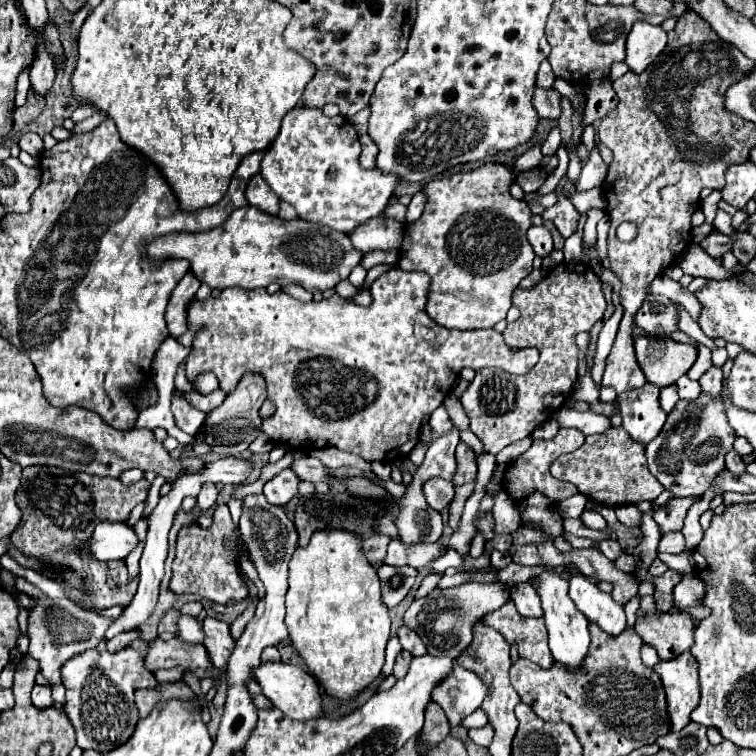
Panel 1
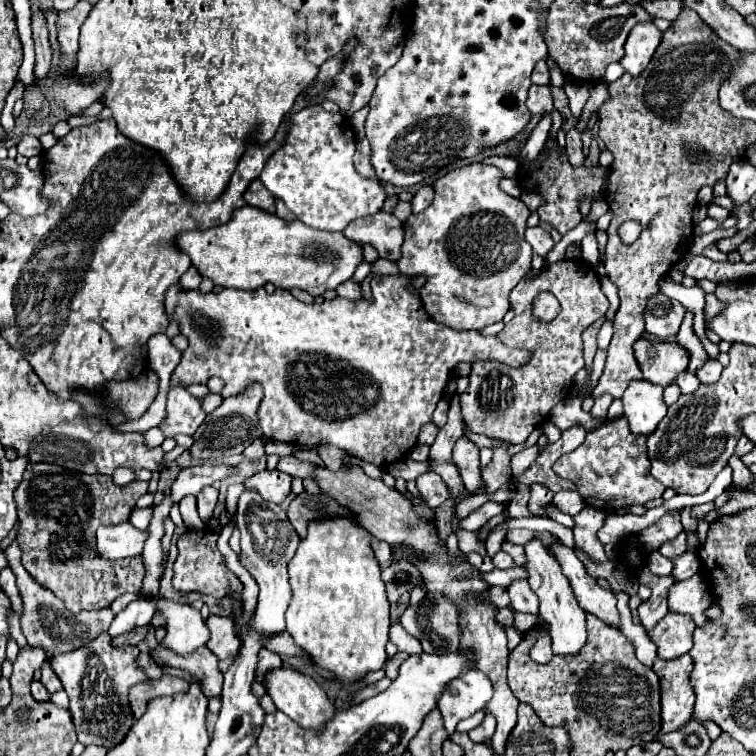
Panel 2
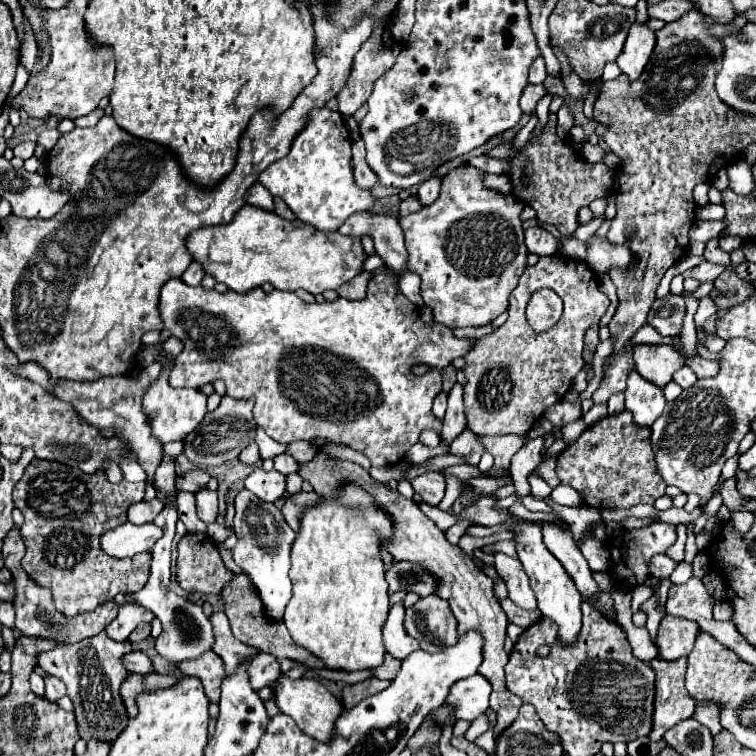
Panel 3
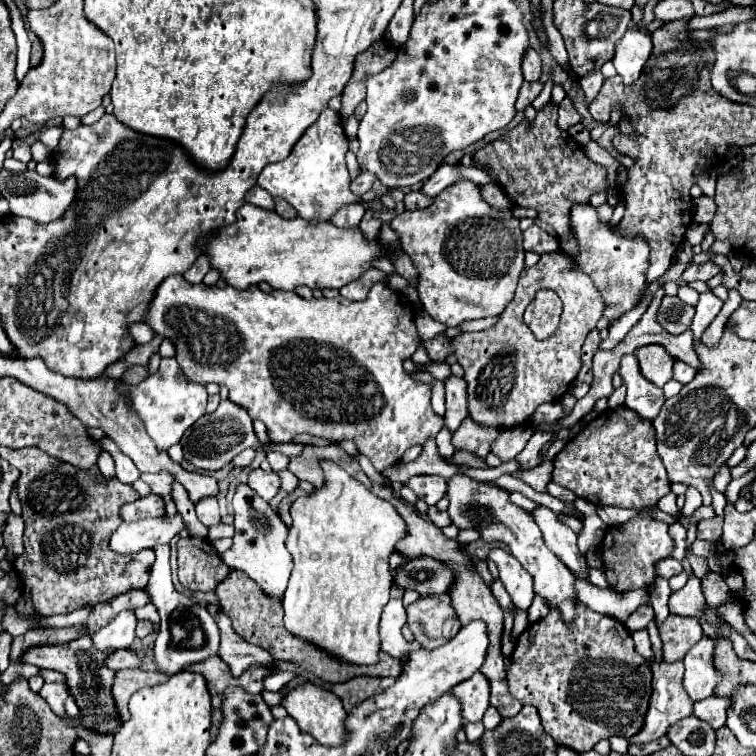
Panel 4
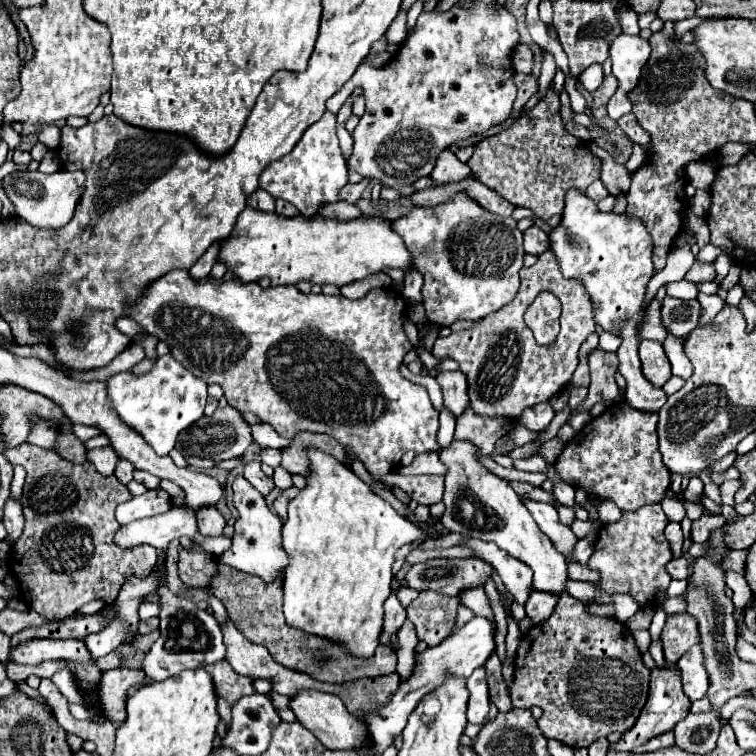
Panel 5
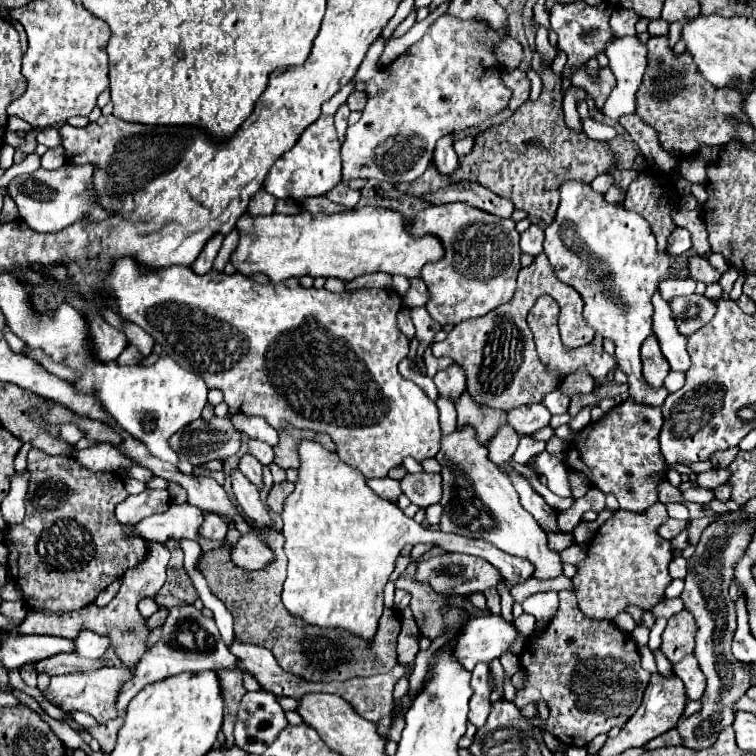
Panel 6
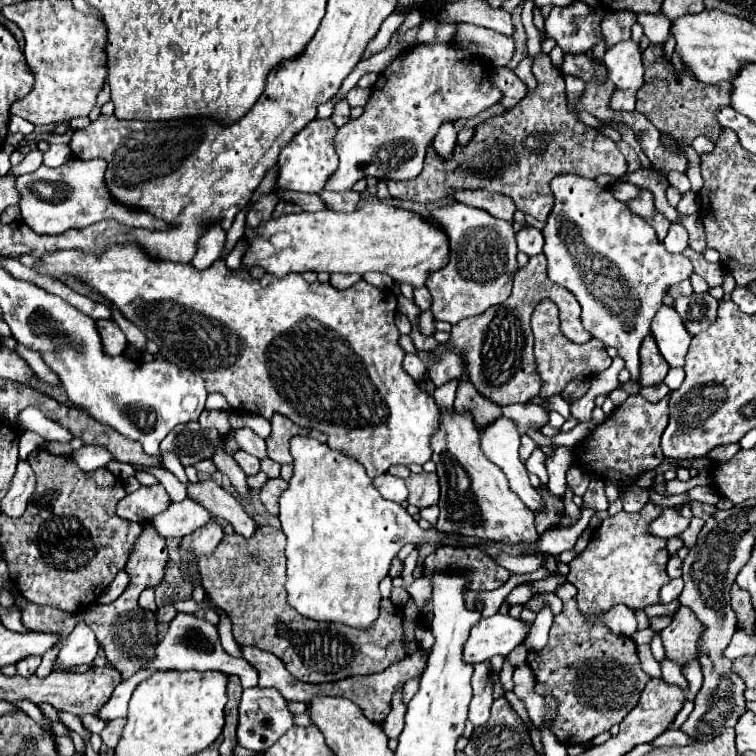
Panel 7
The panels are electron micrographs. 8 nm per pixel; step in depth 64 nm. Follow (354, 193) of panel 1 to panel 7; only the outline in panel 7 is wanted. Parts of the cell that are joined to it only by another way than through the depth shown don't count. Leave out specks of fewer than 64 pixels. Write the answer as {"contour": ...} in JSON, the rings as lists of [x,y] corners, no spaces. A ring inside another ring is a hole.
{"contour":[[[316,118],[302,132],[296,134],[296,140],[280,152],[278,158],[278,176],[276,190],[294,190],[294,192],[322,192],[330,176],[338,168],[338,154],[334,150],[336,126],[330,118]]]}

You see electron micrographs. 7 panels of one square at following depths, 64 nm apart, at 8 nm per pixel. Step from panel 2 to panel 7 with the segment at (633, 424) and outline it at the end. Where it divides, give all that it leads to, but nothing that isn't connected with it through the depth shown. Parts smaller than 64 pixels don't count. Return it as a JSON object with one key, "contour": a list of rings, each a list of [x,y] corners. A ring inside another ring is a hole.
{"contour":[[[556,176],[552,180],[552,192],[556,204],[544,226],[544,254],[548,258],[548,276],[552,282],[568,288],[582,306],[582,324],[592,332],[594,338],[602,340],[606,346],[614,346],[618,356],[625,362],[625,368],[632,372],[631,380],[639,383],[639,350],[642,340],[650,332],[650,322],[662,298],[672,284],[680,284],[690,278],[692,264],[686,256],[670,254],[664,244],[658,242],[654,228],[640,216],[632,214],[624,202],[614,200],[610,188],[596,184],[594,180],[584,180],[582,176]],[[662,382],[651,387],[642,388],[642,386],[640,386],[640,392],[638,392],[638,394],[640,394],[642,398],[646,398],[648,402],[660,402],[668,392],[670,392],[670,388]]]}

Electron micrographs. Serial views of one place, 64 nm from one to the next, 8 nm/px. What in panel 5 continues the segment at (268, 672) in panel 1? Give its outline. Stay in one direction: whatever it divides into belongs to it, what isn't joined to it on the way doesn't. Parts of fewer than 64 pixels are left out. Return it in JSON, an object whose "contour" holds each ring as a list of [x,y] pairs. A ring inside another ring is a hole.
{"contour":[[[302,688],[296,696],[290,698],[290,710],[294,712],[296,720],[310,730],[326,748],[330,750],[352,750],[352,748],[364,748],[368,744],[368,732],[366,726],[354,718],[342,704],[342,700],[334,694]]]}

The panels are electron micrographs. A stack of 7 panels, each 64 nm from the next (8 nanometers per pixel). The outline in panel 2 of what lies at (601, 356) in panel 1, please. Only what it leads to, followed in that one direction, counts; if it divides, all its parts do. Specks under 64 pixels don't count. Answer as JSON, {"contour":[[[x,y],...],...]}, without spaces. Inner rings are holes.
{"contour":[[[606,320],[597,335],[598,348],[607,350],[613,336],[613,320]]]}

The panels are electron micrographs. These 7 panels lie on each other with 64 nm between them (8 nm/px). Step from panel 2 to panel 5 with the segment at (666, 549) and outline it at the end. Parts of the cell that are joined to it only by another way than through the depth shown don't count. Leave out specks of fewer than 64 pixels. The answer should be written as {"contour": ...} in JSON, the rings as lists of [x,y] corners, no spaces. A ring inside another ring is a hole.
{"contour":[[[670,522],[668,526],[666,526],[666,538],[668,538],[668,542],[670,542],[670,546],[672,546],[672,552],[674,552],[674,558],[680,558],[682,556],[682,542],[684,542],[684,536],[682,536],[682,530],[680,530],[680,524],[676,524],[676,522]]]}

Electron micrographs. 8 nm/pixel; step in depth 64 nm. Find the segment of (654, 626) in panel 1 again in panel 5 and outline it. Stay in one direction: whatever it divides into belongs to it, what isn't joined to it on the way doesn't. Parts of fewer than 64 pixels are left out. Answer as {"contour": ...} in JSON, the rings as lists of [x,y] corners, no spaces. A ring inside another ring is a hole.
{"contour":[[[672,614],[662,630],[664,658],[672,666],[698,642],[698,622],[690,614]]]}

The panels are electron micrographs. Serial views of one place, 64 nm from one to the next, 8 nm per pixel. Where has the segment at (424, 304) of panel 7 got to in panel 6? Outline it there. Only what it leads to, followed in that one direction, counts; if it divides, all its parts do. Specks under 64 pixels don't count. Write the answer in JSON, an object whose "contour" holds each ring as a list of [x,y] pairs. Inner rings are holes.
{"contour":[[[410,278],[410,288],[404,294],[404,306],[414,308],[414,306],[424,306],[428,302],[428,290],[424,286],[422,278]]]}

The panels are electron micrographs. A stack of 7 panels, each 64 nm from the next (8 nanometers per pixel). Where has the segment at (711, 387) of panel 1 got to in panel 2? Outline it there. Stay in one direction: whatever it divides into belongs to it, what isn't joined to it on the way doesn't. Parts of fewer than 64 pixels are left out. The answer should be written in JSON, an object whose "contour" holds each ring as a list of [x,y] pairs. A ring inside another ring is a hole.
{"contour":[[[708,360],[706,364],[704,364],[704,368],[700,368],[698,370],[698,380],[702,382],[702,384],[714,384],[714,382],[718,382],[720,380],[720,374],[722,374],[722,364],[720,362],[716,362],[716,360]]]}

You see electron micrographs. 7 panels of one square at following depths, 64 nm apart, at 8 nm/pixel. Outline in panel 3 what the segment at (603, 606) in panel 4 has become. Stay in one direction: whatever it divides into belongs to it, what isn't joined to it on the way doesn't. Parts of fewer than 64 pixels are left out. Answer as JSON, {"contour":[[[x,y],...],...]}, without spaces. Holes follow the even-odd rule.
{"contour":[[[646,584],[636,586],[636,588],[632,590],[632,610],[636,612],[636,610],[640,608],[640,604],[646,602],[650,596],[652,596],[652,588],[650,588],[650,586],[646,586]]]}

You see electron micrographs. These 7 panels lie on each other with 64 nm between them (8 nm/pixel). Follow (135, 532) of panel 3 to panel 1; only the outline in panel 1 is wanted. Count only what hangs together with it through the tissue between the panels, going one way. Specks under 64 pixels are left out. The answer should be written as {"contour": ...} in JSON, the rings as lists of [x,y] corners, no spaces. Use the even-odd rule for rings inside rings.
{"contour":[[[100,522],[92,534],[92,540],[86,542],[90,554],[100,562],[124,560],[136,544],[138,540],[134,530],[124,522]]]}

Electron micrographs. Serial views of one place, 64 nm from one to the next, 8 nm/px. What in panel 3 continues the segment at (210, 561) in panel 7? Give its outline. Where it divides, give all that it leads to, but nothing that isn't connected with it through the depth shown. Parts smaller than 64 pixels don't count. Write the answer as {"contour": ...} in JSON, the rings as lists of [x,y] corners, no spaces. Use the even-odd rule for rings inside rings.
{"contour":[[[238,574],[234,576],[234,580],[228,584],[228,588],[224,588],[224,592],[220,594],[222,600],[224,600],[224,606],[226,606],[226,616],[230,620],[230,626],[232,626],[232,632],[234,636],[248,644],[248,646],[254,646],[262,652],[268,652],[268,654],[274,654],[276,658],[290,658],[290,660],[296,660],[300,664],[310,664],[310,666],[318,666],[318,668],[324,668],[322,660],[318,660],[316,656],[312,656],[310,652],[302,650],[302,646],[298,646],[290,632],[286,630],[284,622],[282,624],[272,624],[264,612],[262,612],[262,604],[260,604],[260,598],[258,594],[252,592],[252,586],[250,586],[250,578],[244,576],[244,574]],[[386,656],[384,664],[382,664],[380,668],[374,670],[376,678],[382,678],[382,680],[394,680],[396,674],[398,674],[398,670],[400,670],[400,662],[402,662],[402,660],[396,660],[394,656]]]}

